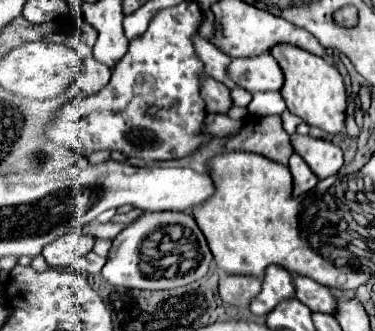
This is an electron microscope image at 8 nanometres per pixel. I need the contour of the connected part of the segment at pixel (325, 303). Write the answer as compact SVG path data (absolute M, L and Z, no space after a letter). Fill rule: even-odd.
M294 274L294 288L294 298L304 302L312 312L334 312L334 294L330 292L330 288L298 274Z

